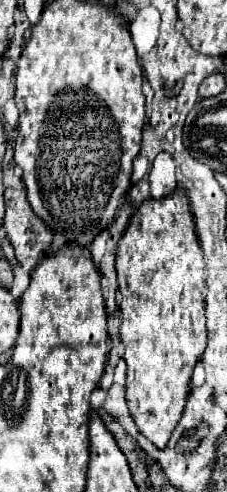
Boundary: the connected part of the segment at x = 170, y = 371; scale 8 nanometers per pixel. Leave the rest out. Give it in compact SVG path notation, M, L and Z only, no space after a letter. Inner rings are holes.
M179 189L171 195L155 201L145 201L137 213L131 217L131 223L125 235L119 241L117 253L117 277L121 289L117 301L121 301L121 341L125 345L125 363L127 363L127 405L137 429L159 449L165 449L175 425L179 423L185 401L191 391L193 367L201 359L207 347L207 329L205 329L205 259L195 235L195 221L189 209L187 195Z

